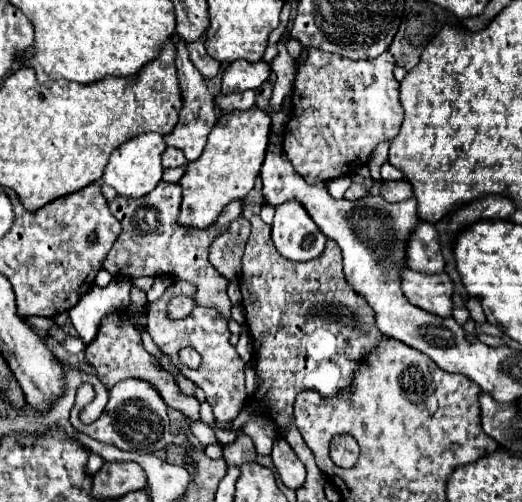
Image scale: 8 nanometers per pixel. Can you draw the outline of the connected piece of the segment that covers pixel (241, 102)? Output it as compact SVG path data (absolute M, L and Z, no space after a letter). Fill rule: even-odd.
M245 90L245 92L227 94L227 96L217 96L215 102L223 108L223 112L249 110L251 106L255 106L255 90Z

